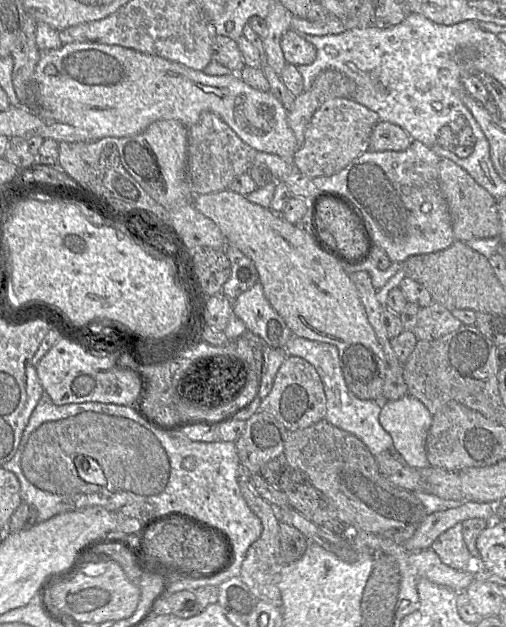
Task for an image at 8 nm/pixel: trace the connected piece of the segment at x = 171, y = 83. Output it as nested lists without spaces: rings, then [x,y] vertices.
[[[67,40],[59,49],[41,51],[40,59],[36,65],[35,71],[35,108],[45,109],[45,122],[57,122],[71,125],[73,127],[86,130],[89,133],[89,141],[96,141],[105,137],[127,137],[142,133],[150,124],[159,120],[178,120],[186,126],[191,126],[199,121],[203,112],[212,112],[217,114],[226,122],[232,130],[244,141],[258,152],[276,154],[292,162],[293,156],[299,149],[297,140],[291,128],[288,125],[288,111],[281,102],[269,91],[262,92],[246,84],[238,74],[211,76],[204,71],[194,70],[181,63],[170,61],[163,57],[142,53],[134,49],[125,48],[119,45],[108,45],[96,42],[79,42]]]

